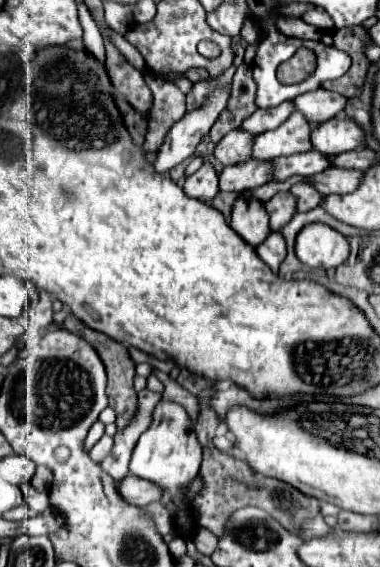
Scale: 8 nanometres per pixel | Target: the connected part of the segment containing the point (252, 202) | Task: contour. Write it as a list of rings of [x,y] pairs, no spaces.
[[[242,191],[242,195],[238,195],[238,199],[234,201],[230,225],[252,247],[262,243],[262,239],[266,239],[266,235],[270,233],[264,203],[252,197],[250,191]]]

